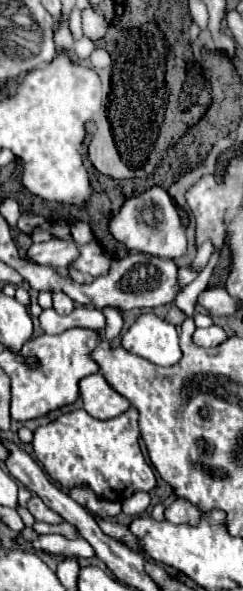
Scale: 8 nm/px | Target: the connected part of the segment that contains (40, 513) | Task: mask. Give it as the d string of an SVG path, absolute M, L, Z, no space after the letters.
M36 495L30 497L28 509L30 509L30 513L34 515L34 519L38 519L38 521L46 521L46 523L54 525L64 522L58 513L54 513L52 509L48 509L48 507L42 503L42 499L36 497Z

